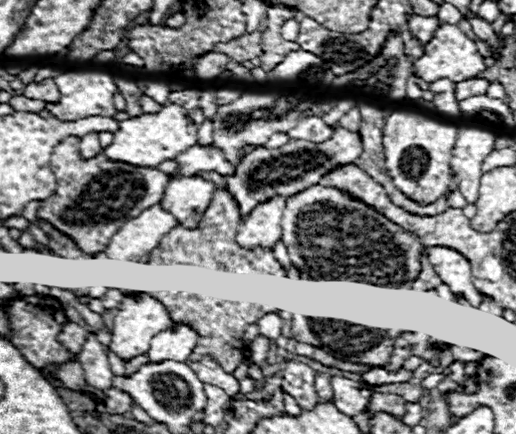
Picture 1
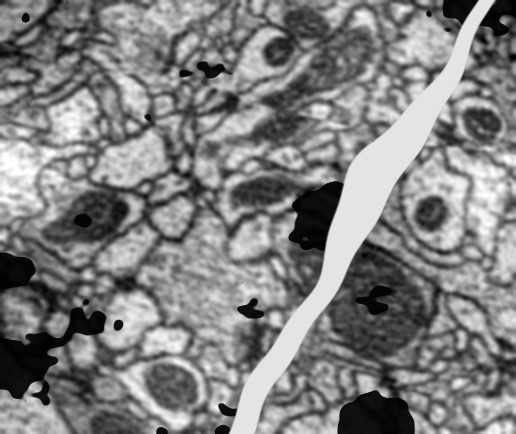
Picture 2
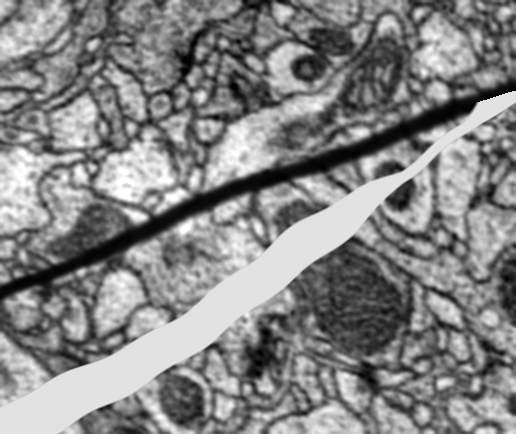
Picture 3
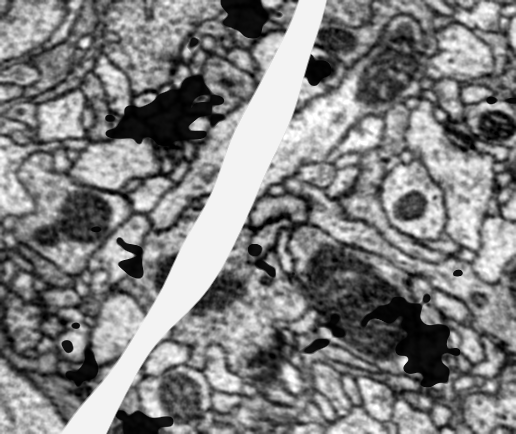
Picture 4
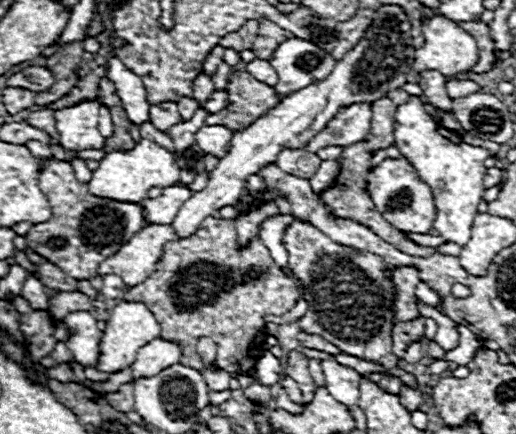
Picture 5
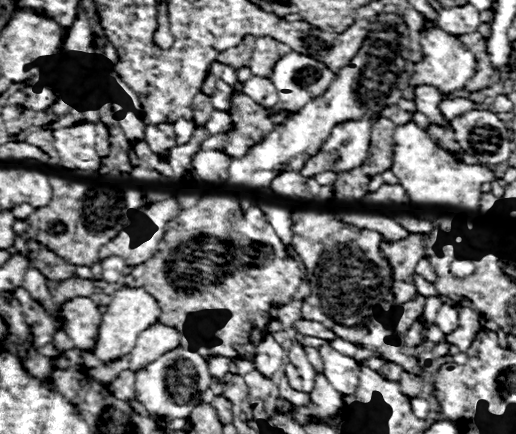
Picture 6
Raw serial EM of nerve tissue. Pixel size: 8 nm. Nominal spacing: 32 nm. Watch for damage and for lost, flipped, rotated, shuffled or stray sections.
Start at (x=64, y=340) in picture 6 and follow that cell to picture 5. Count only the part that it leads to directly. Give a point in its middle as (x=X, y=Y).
(x=61, y=353)

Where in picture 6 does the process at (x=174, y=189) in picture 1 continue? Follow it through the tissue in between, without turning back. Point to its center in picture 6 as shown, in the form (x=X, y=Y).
(x=380, y=72)

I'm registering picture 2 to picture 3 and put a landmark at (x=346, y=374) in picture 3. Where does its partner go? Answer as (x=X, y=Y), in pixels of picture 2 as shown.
(x=362, y=375)

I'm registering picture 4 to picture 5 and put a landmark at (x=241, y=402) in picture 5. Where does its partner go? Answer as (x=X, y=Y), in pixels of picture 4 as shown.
(x=255, y=409)

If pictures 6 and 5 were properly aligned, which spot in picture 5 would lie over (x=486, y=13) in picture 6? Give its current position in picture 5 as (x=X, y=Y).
(x=487, y=0)

